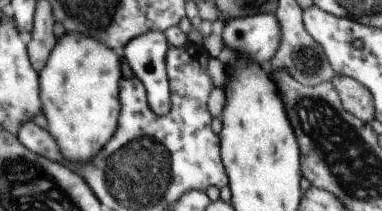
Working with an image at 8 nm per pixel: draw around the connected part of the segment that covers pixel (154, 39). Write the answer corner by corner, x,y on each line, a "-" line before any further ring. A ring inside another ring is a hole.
151,30
140,36
135,36
123,48
122,57
126,61
135,77
141,80
146,89
148,97
148,106
157,114
165,115
169,111
173,111
173,100
170,95
170,87
168,84
168,75
166,70
166,53
168,50
167,39
163,32

